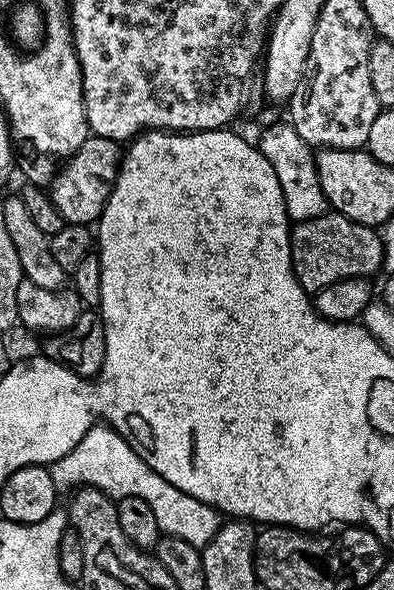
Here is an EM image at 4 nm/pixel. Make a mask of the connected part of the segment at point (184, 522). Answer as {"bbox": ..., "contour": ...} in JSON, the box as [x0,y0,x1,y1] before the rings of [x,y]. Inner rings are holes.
{"bbox":[52,425,220,549],"contour":[[[105,425],[90,427],[88,433],[80,437],[76,449],[64,453],[64,457],[54,462],[52,474],[55,484],[60,485],[66,493],[73,492],[76,485],[93,485],[97,491],[102,491],[115,501],[124,497],[144,497],[144,501],[152,505],[152,513],[162,535],[175,535],[199,549],[206,547],[208,541],[216,537],[220,526],[220,512],[215,507],[204,505],[204,501],[196,501],[196,497],[188,497],[188,493],[164,481],[164,477],[148,466],[136,449],[132,449],[132,445],[120,437],[120,433]]]}

